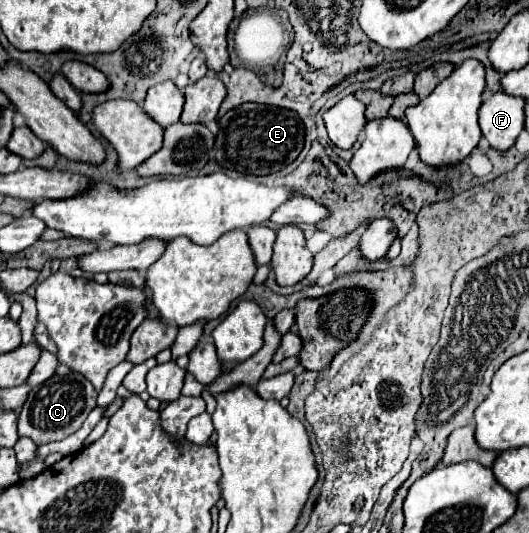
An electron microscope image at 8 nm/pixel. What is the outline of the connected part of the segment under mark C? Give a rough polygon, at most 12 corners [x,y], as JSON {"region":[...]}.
{"region":[[81,373],[53,375],[29,391],[19,435],[61,441],[95,409]]}

